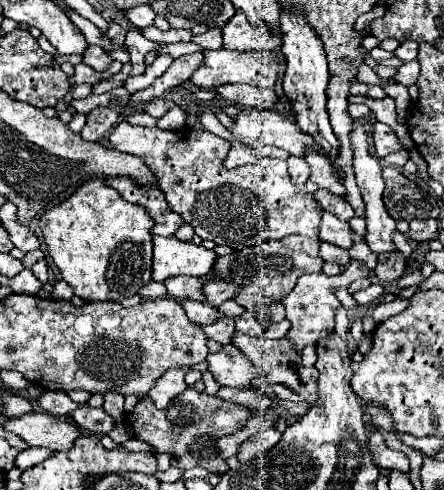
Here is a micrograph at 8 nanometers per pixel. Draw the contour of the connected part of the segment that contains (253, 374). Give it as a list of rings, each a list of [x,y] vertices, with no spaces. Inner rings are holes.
[[[224,345],[218,353],[210,353],[206,361],[210,363],[208,371],[214,375],[218,385],[244,389],[260,375],[252,361],[234,345]]]

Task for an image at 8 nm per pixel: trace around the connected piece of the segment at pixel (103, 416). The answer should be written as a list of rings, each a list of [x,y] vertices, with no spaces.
[[[88,403],[74,409],[70,413],[70,419],[84,431],[84,433],[92,433],[92,435],[106,435],[112,427],[114,427],[114,421],[112,417],[100,407],[100,409],[94,409],[90,407]]]

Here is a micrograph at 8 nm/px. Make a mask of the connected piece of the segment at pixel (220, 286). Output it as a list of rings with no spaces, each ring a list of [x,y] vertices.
[[[208,281],[204,283],[204,303],[218,307],[228,299],[236,297],[236,285],[226,283],[226,281]]]

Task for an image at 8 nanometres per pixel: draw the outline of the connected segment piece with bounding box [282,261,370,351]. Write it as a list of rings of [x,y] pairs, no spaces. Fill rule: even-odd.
[[[352,261],[340,275],[328,277],[324,273],[316,275],[302,275],[296,283],[296,287],[282,299],[282,305],[286,307],[286,319],[292,323],[286,339],[292,343],[296,351],[302,351],[306,345],[316,345],[318,339],[328,337],[334,331],[336,311],[340,309],[340,301],[336,297],[338,287],[348,287],[354,279],[370,277],[370,269],[364,261]]]

